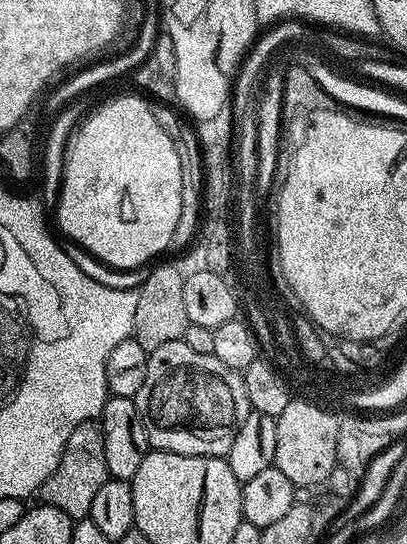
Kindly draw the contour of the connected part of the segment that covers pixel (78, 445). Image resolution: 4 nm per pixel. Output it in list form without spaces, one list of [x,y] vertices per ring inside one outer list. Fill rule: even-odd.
[[[96,421],[84,422],[71,432],[55,472],[51,472],[49,479],[41,485],[39,498],[44,505],[59,508],[59,512],[67,512],[69,518],[80,520],[89,517],[95,492],[99,492],[109,479],[107,448],[101,427]]]

